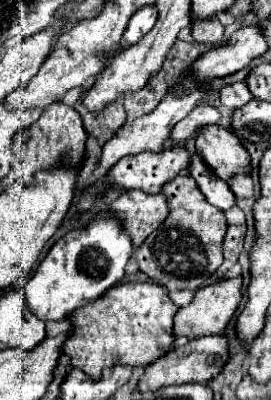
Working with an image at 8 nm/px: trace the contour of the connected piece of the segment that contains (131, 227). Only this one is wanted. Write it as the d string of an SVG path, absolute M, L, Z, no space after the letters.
M136 190L122 192L110 208L118 218L122 218L124 232L128 232L134 246L140 246L168 216L168 202L164 194L148 196L146 192Z

